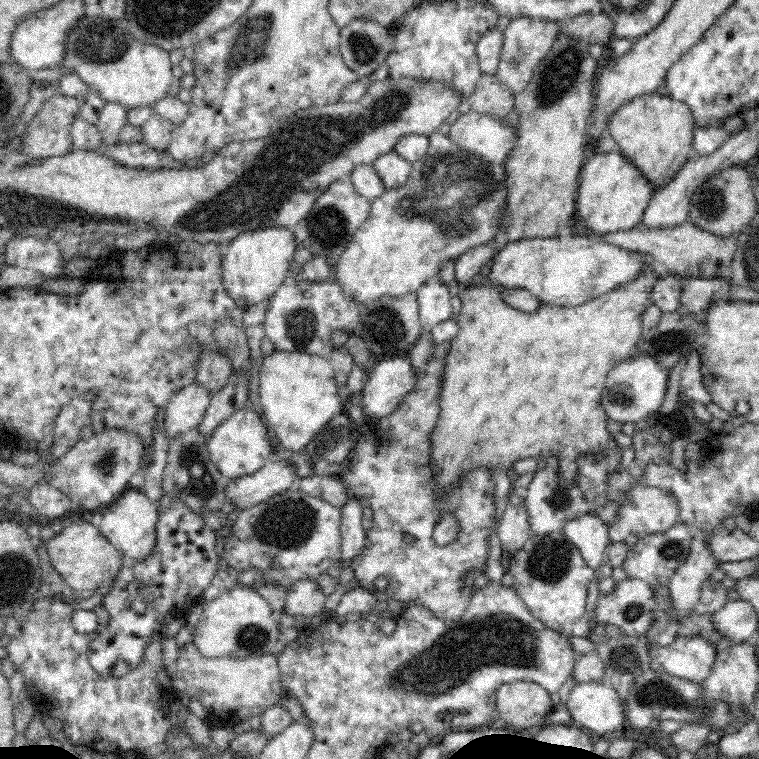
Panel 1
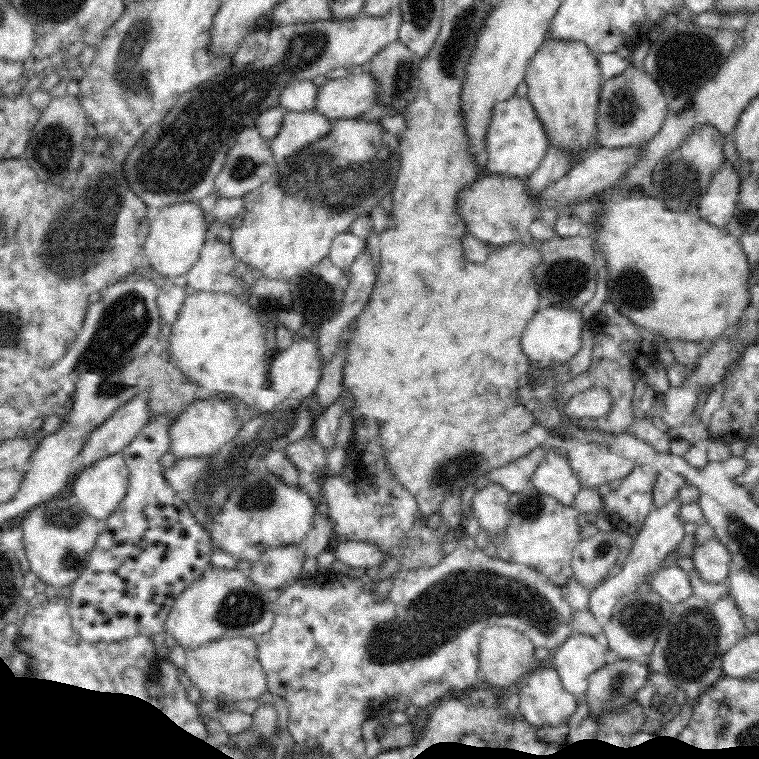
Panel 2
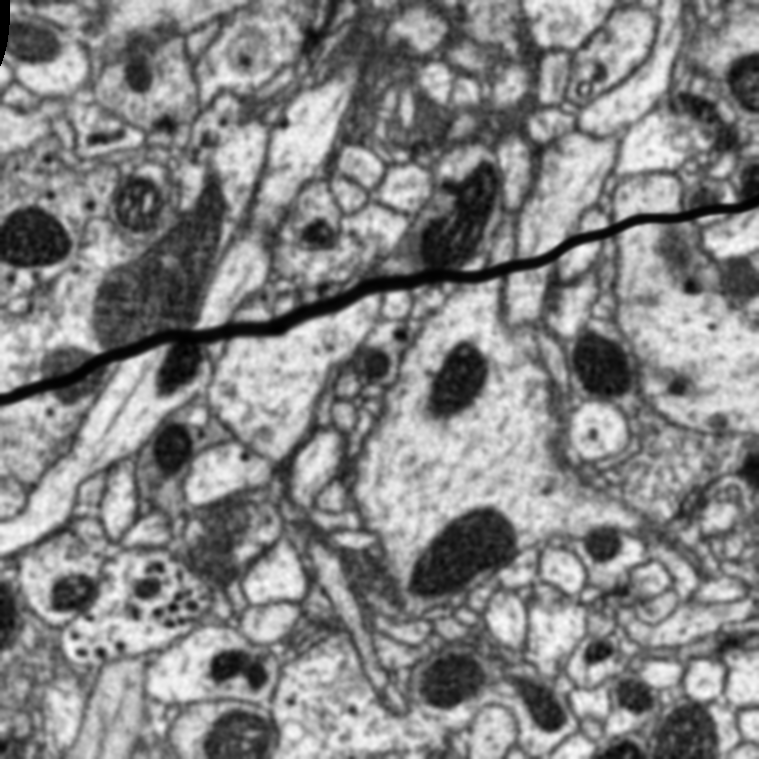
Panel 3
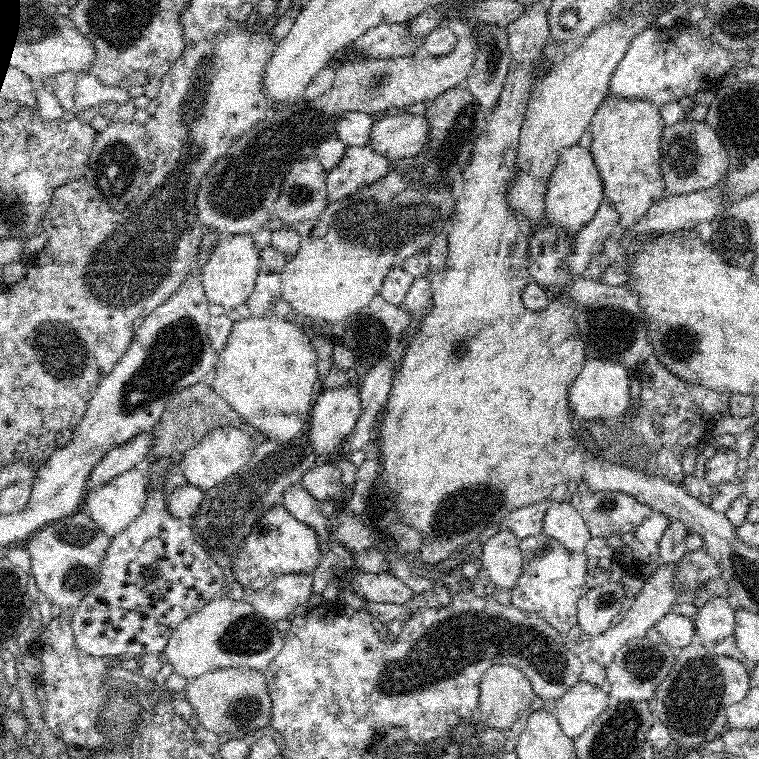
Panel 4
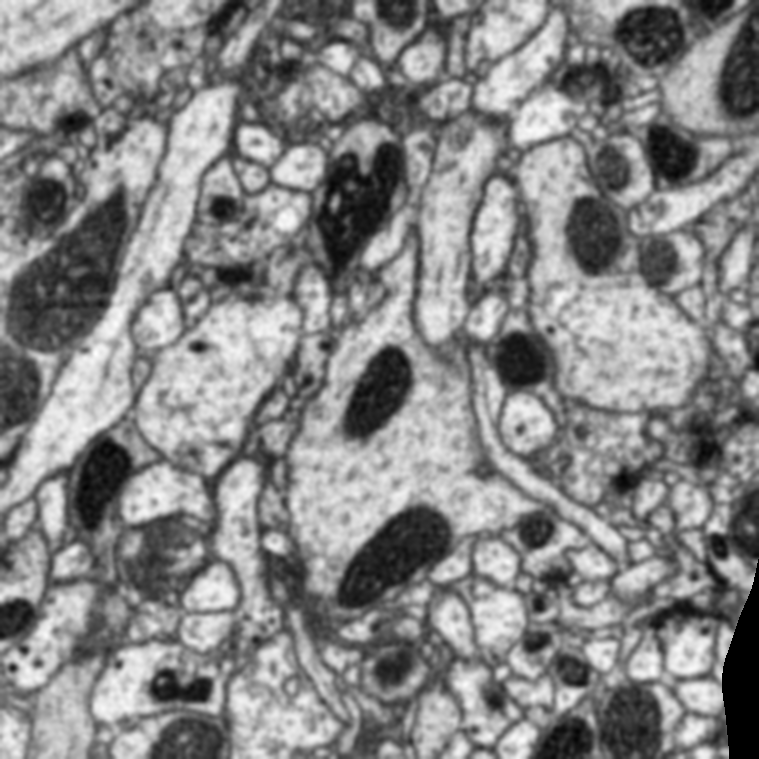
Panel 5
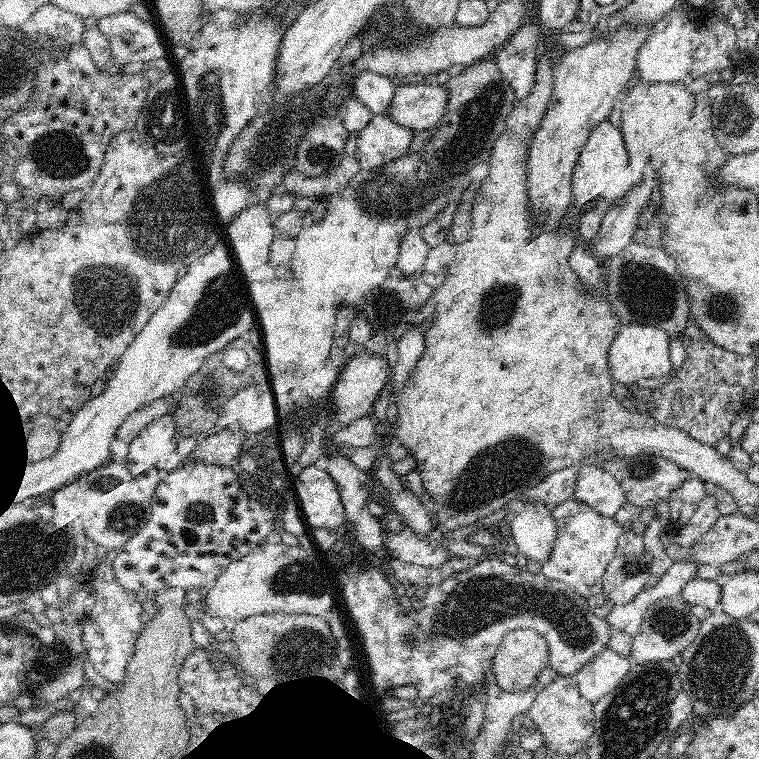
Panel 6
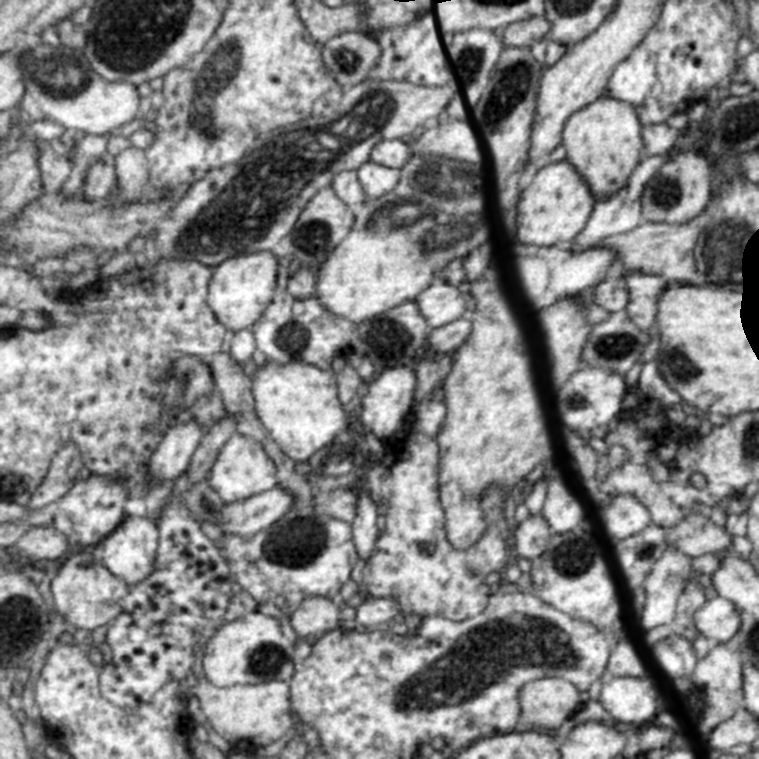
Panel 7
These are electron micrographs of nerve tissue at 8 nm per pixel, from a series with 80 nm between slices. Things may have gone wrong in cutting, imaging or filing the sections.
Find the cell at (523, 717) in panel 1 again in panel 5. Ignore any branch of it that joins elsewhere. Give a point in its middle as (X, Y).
(438, 718)

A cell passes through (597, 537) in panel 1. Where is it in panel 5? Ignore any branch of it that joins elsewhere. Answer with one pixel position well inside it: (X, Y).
(494, 558)

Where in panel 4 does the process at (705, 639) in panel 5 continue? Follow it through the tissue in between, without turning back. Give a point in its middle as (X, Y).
(758, 639)

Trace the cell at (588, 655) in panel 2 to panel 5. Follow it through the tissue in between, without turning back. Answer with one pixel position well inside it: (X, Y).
(515, 749)

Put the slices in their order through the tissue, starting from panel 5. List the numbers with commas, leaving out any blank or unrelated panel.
5, 3, 6, 4, 2, 7, 1

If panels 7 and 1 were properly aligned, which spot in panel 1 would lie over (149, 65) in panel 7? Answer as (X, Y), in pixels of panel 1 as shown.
(178, 37)

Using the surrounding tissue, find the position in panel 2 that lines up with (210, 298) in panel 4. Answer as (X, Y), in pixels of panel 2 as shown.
(154, 270)

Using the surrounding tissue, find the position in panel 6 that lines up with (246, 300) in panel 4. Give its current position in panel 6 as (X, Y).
(263, 267)

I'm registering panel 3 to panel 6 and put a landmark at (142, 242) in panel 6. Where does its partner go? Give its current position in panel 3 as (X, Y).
(115, 333)

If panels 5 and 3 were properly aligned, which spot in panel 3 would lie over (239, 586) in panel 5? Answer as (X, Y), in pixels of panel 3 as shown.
(298, 579)

